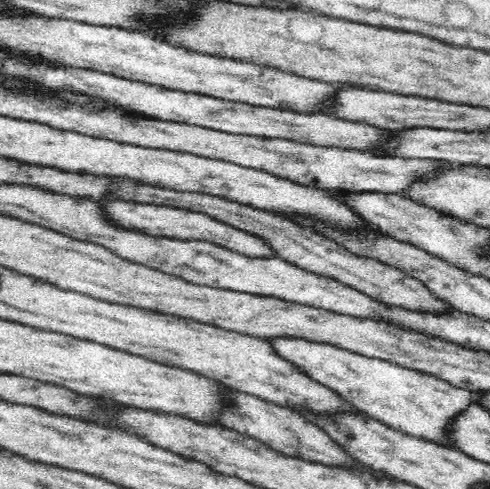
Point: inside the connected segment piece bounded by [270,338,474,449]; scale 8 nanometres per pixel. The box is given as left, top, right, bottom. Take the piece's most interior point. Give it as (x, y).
(418, 404)

